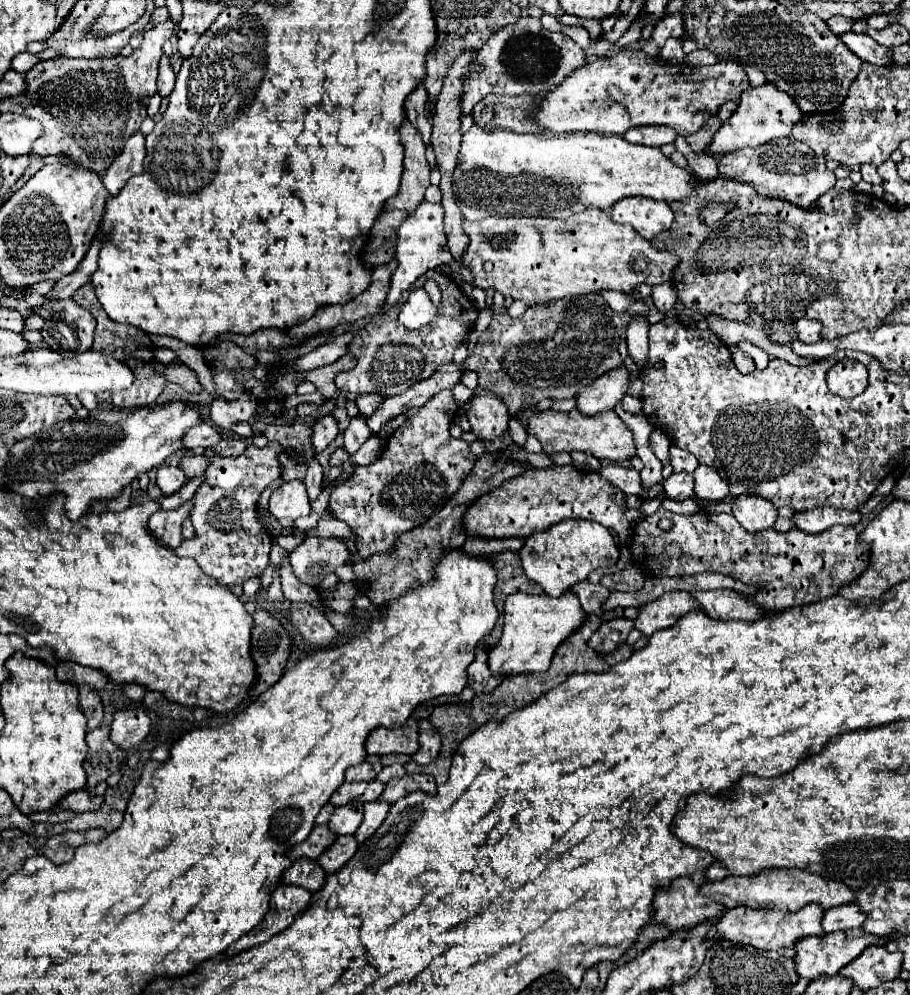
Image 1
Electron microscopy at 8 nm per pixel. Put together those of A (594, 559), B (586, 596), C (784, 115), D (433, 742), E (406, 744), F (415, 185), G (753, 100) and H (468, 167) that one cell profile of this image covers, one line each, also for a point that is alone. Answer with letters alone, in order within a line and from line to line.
A
B
C G
D
E
F
H

